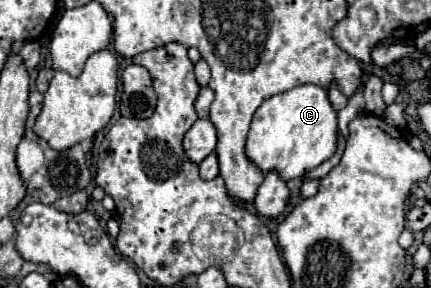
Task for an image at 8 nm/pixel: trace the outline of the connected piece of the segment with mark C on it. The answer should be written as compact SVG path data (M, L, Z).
M298 85L266 99L256 109L246 137L246 157L250 157L262 173L270 173L270 169L274 169L284 181L304 177L306 171L318 167L336 153L336 127L338 117L324 87Z

